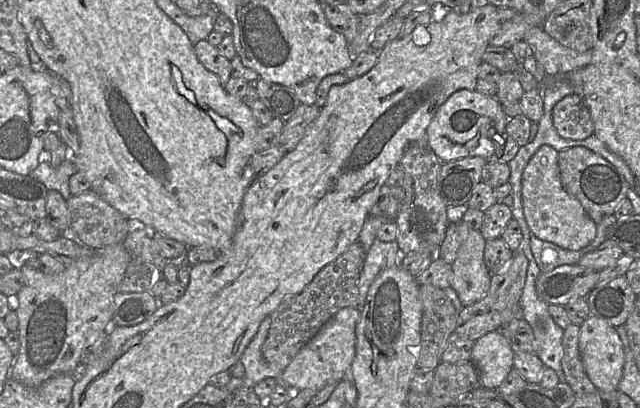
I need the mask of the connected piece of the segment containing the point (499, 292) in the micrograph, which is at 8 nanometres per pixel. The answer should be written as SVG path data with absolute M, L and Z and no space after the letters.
M515 252L510 263L500 272L492 274L490 288L481 300L472 305L465 306L458 313L456 332L463 338L475 342L483 335L499 331L507 325L513 318L512 308L519 303L527 276L528 259L521 252Z

